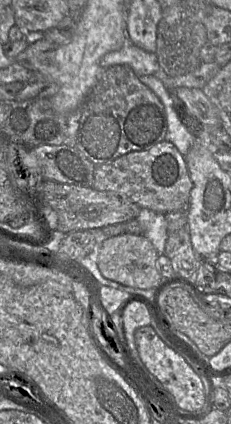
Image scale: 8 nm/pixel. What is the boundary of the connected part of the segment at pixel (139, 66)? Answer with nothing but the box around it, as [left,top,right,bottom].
[100,37,160,77]

